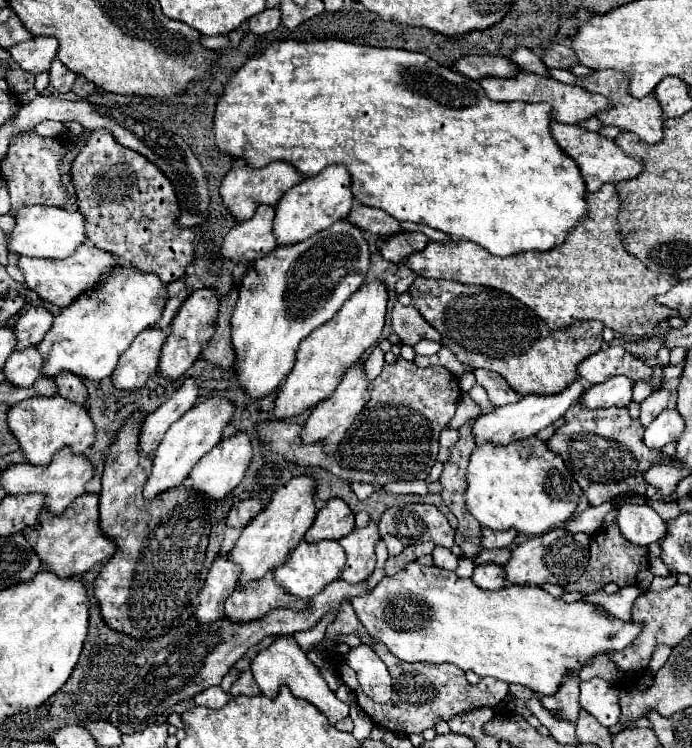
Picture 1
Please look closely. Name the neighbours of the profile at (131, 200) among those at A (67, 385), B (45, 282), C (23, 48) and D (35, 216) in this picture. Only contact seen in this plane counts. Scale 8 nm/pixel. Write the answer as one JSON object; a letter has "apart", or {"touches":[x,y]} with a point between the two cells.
{"A":"apart","B":{"touches":[104,250]},"C":"apart","D":{"touches":[85,224]}}

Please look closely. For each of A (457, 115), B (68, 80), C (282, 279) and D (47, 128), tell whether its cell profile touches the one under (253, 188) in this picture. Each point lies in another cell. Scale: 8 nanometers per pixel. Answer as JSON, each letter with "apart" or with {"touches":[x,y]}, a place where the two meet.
{"A":{"touches":[276,161]},"B":"apart","C":"apart","D":"apart"}

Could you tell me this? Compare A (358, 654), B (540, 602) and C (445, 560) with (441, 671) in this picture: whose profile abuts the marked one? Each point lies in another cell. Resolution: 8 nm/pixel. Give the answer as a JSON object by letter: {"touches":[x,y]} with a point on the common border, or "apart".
{"A":{"touches":[359,682]},"B":{"touches":[416,661]},"C":"apart"}

